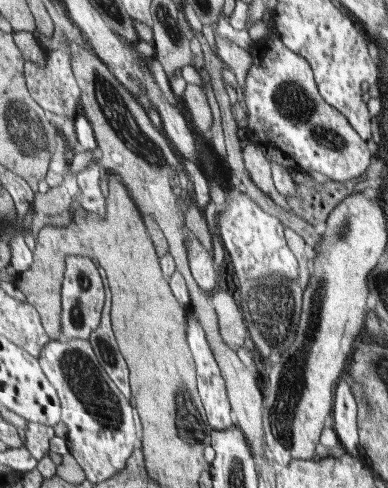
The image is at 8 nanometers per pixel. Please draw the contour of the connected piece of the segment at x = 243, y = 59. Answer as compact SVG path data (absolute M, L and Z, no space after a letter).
M214 34L214 36L218 56L230 66L231 72L237 77L240 92L244 92L246 74L248 74L248 68L252 66L252 55L236 42L217 34Z

